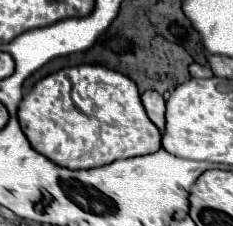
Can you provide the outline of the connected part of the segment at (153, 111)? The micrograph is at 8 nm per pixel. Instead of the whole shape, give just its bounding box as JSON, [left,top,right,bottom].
[141,91,165,131]

